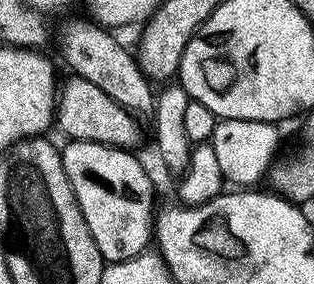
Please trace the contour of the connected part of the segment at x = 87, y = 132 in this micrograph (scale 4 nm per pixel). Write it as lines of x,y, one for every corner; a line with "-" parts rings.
69,77
59,87
57,106
55,108
55,127
61,130
66,140
86,139
92,143
102,143
108,147
136,148
141,139
141,127
138,116
117,104
103,89
91,85
91,81

